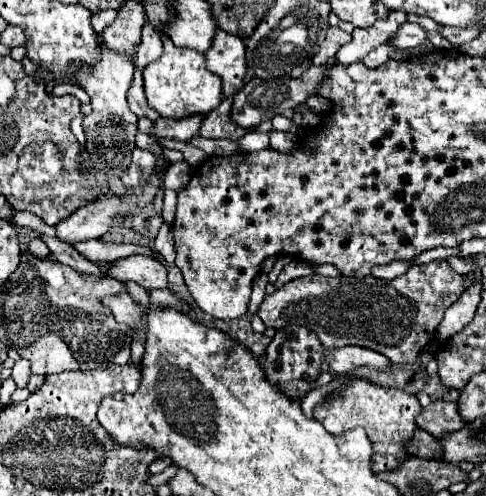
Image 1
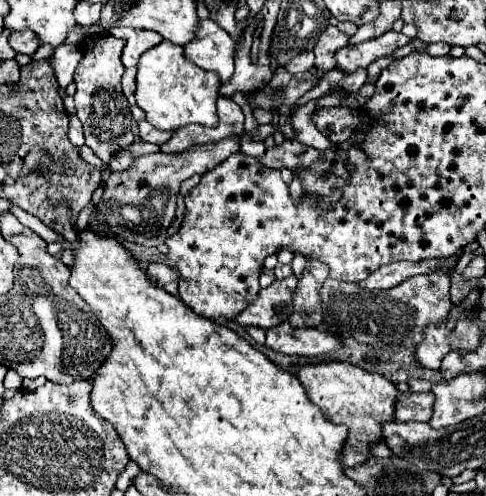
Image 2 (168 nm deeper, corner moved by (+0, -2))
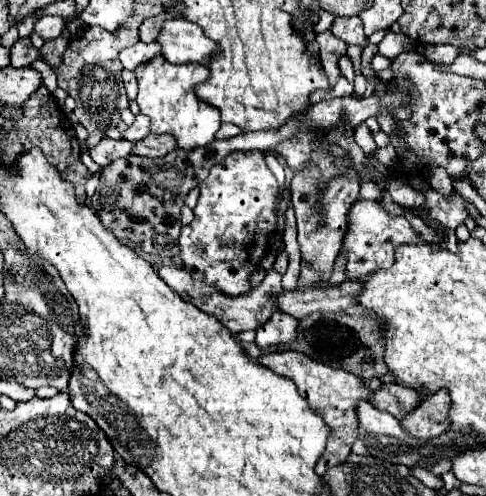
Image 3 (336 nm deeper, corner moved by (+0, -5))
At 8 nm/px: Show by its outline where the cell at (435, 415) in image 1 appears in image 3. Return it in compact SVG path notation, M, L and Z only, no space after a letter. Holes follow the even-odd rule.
M385 384L381 390L377 390L371 400L369 400L375 408L385 410L389 414L393 414L397 420L405 418L405 414L413 412L415 406L421 402L421 398L417 398L415 390L409 390L405 386L397 386L397 384Z

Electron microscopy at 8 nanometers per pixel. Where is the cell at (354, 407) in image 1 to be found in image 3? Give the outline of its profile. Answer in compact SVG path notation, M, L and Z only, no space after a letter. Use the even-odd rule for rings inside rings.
M275 352L275 354L263 354L259 362L279 376L287 376L297 384L299 394L309 402L309 406L327 422L327 426L333 428L333 434L327 440L325 454L315 466L317 474L325 474L329 468L345 462L345 458L351 454L351 444L357 440L357 402L359 400L369 400L369 394L373 390L355 374L349 374L347 370L341 368L331 368L325 366L323 362L311 360L309 356L301 352Z

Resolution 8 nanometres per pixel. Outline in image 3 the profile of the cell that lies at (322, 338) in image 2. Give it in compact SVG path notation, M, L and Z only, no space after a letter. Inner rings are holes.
M285 312L273 314L271 320L257 330L255 342L259 348L267 348L273 344L291 344L293 338L297 336L297 324L299 324L297 318Z

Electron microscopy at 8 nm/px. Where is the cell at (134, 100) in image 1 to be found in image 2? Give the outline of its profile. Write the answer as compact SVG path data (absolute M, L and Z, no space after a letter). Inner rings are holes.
M125 69L123 73L123 93L131 105L135 103L135 73L135 69Z

